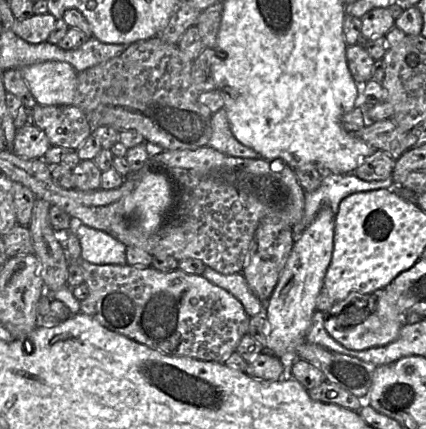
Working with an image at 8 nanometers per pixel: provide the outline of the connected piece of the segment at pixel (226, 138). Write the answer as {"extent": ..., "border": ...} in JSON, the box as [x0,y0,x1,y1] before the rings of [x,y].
{"extent":[209,108,261,159],"border":[[[225,108],[219,109],[212,116],[212,136],[209,146],[229,156],[250,159],[261,157],[258,151],[244,145],[235,137]]]}

